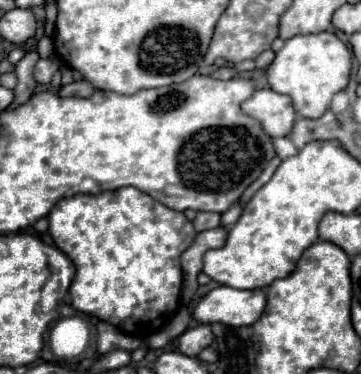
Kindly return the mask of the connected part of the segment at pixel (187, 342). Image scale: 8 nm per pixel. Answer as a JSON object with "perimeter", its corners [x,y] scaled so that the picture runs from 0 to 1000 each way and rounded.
{"perimeter":[[[554,866],[543,877],[515,882],[499,904],[499,941],[515,952],[548,952],[565,930],[576,930],[593,914],[587,877],[576,866]]]}

